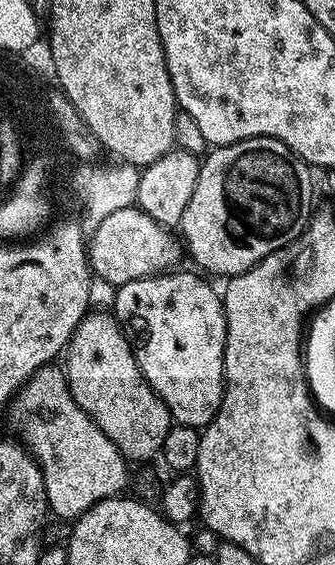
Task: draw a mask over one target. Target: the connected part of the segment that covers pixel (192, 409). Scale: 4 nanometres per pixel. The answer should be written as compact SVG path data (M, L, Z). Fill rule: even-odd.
M164 271L155 274L154 277L142 277L136 281L130 281L118 286L114 290L113 316L123 327L123 332L127 334L132 349L135 351L135 361L139 364L139 369L143 372L144 379L151 384L151 390L155 392L165 403L165 407L171 413L171 420L177 425L193 425L205 427L219 409L219 404L223 398L223 352L225 351L225 339L227 338L227 320L223 314L223 302L218 292L214 293L198 272L195 273L175 273L179 271Z

